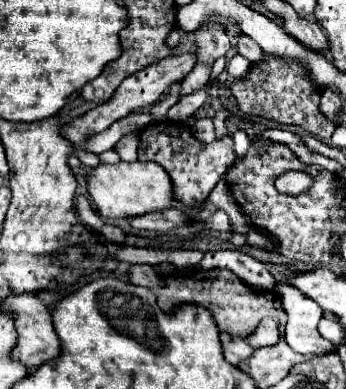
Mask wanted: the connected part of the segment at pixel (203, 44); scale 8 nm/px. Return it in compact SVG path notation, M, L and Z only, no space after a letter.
M206 22L196 30L196 64L192 68L192 72L182 80L182 88L180 88L180 96L192 94L200 88L204 88L210 80L210 72L212 72L212 64L220 58L226 56L230 50L230 40L224 32L224 28L218 22Z

